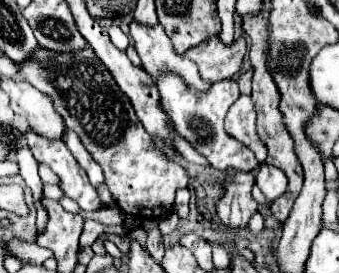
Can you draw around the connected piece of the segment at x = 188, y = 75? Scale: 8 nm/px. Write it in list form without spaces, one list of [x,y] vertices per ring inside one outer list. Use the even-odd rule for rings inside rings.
[[[131,23],[129,33],[141,57],[141,67],[151,75],[153,81],[157,81],[157,77],[163,73],[173,73],[199,91],[207,91],[211,87],[209,81],[203,83],[197,65],[189,57],[175,53],[171,39],[161,25],[155,25],[155,29],[143,29],[141,25]]]

